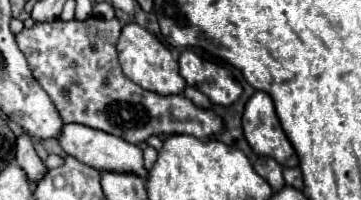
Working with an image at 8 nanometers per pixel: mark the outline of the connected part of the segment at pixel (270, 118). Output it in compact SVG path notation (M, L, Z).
M254 92L242 114L242 128L248 144L258 156L270 156L280 166L298 166L298 156L286 138L266 92Z

